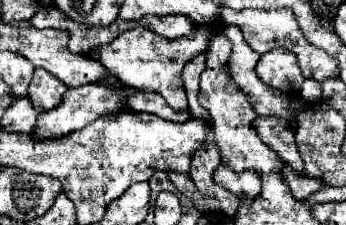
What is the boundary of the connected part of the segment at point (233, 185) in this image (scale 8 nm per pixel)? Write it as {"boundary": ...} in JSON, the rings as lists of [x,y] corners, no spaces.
{"boundary":[[[223,163],[217,167],[213,179],[221,187],[229,189],[231,193],[235,193],[239,199],[247,199],[249,201],[249,199],[253,199],[253,195],[259,195],[259,191],[261,191],[261,179],[259,179],[259,175],[255,171],[235,173]]]}

